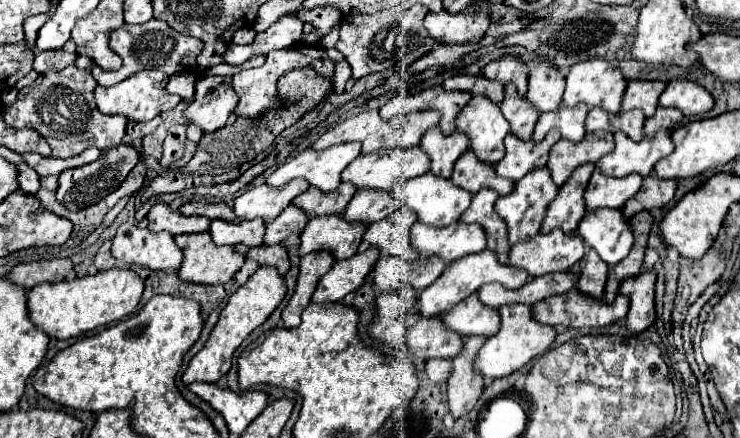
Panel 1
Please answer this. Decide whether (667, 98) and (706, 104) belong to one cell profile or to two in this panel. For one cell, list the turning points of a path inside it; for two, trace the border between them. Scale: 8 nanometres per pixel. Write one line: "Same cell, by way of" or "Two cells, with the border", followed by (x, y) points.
Same cell, by way of (698, 105)

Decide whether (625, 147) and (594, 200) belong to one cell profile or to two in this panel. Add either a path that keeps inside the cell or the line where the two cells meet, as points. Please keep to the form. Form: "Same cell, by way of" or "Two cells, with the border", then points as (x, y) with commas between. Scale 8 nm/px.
Two cells, with the border (596, 167), (600, 168), (604, 172), (604, 175), (609, 175), (610, 177), (620, 178), (631, 176), (632, 173), (639, 173), (643, 178)

